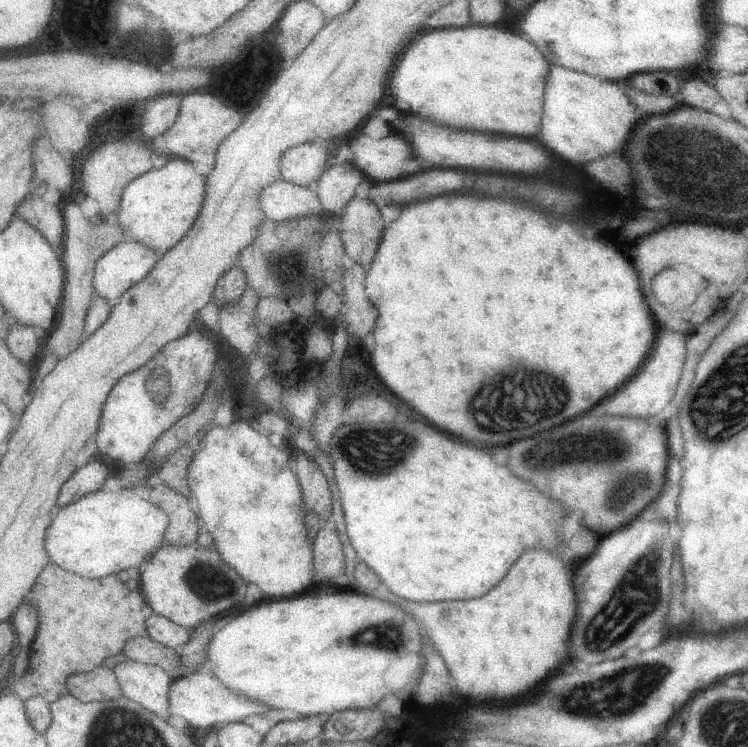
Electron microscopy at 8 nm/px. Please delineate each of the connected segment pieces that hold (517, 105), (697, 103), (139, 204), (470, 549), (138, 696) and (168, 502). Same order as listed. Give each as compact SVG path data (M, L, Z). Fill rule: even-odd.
M467 26L467 28L433 28L423 30L413 38L413 44L395 60L393 76L391 76L391 98L409 114L413 114L417 120L435 120L437 124L461 128L461 130L479 130L479 132L491 132L491 134L507 134L507 136L527 136L535 138L541 132L543 120L545 120L545 84L549 84L547 76L553 70L553 64L547 62L545 54L527 40L517 30L505 30L503 26Z
M689 78L685 82L681 82L681 90L677 94L677 100L681 106L689 106L689 108L697 108L697 110L705 110L713 116L719 116L723 120L731 118L729 106L721 100L721 96L717 94L713 84L703 82L701 78Z
M173 156L163 168L147 172L125 188L125 196L117 212L117 224L127 232L129 240L165 254L171 248L177 248L177 244L193 232L193 226L205 208L205 196L207 178L199 174L189 160Z
M399 420L393 424L347 424L347 426L339 426L339 430L335 432L333 438L333 466L335 466L335 482L339 486L341 492L341 504L345 510L345 520L347 520L347 534L351 540L351 546L357 552L357 560L365 562L367 566L371 566L377 576L383 580L385 586L385 594L389 598L395 598L397 602L409 600L409 602L435 602L435 600L473 600L479 596L489 594L493 588L497 588L497 584L501 584L505 580L505 576L509 576L513 564L523 556L523 552L535 546L549 546L553 552L559 552L563 560L569 562L571 570L575 572L577 566L581 566L581 560L577 560L577 556L571 556L569 550L561 548L561 532L565 528L565 508L551 500L547 494L543 494L535 484L525 482L521 478L517 478L509 466L501 466L497 464L491 456L491 450L479 448L475 444L467 444L463 442L463 438L453 436L451 442L451 434L439 428L433 428L425 422L417 422L417 420ZM369 464L377 464L379 470L391 470L391 472L383 472L383 474L369 474L359 466L369 466Z
M135 660L117 664L115 672L127 698L145 706L147 710L165 720L173 716L173 710L169 706L169 694L173 688L171 672Z
M157 482L153 490L147 494L147 498L151 504L159 506L165 514L169 514L171 524L169 524L169 532L165 534L167 544L173 546L197 544L203 522L191 498L179 494L177 490L173 490L163 482Z

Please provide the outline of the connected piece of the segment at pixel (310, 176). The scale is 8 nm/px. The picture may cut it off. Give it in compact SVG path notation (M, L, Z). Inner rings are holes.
M303 144L289 150L281 160L283 178L295 182L301 188L317 188L323 174L327 172L327 160L333 158L329 152L331 148L321 148L315 144Z

